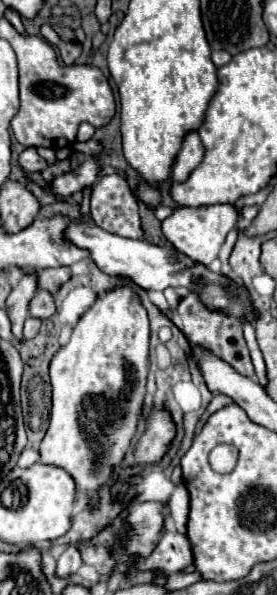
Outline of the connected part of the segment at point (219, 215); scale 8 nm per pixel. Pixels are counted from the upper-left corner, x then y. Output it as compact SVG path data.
M214 204L214 206L202 206L202 208L176 208L174 214L162 222L162 232L166 240L180 254L186 254L198 264L210 266L212 260L218 258L218 252L226 240L226 234L232 228L236 228L236 222L238 222L238 212L232 204Z

